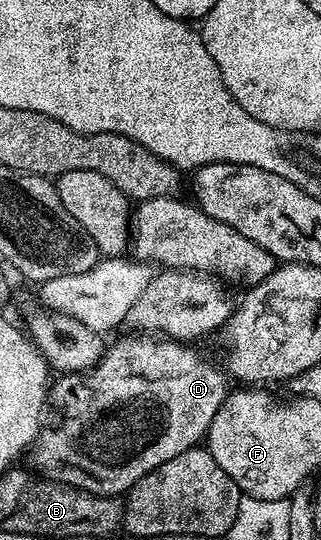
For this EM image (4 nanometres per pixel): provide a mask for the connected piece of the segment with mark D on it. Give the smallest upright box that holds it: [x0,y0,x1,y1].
[30,334,230,497]

